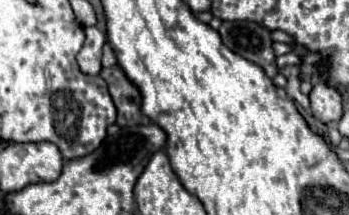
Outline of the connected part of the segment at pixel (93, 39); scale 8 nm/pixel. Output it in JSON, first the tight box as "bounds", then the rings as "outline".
{"bounds":[78,27,104,75],"outline":[[[86,27],[86,41],[82,51],[78,53],[78,65],[80,71],[86,75],[98,75],[102,69],[102,45],[104,45],[104,33],[98,27]]]}

